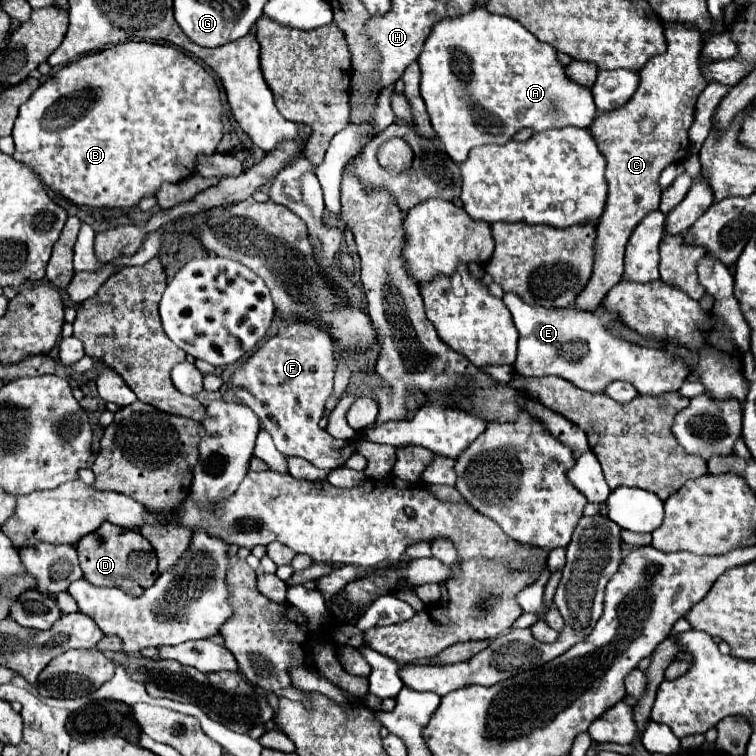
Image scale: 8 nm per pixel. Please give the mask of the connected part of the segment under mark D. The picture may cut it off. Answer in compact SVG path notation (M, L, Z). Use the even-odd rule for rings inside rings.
M105 523L97 531L85 535L77 543L79 565L83 577L95 587L117 587L131 597L139 597L149 585L153 585L157 573L157 557L151 543L135 529L121 529Z

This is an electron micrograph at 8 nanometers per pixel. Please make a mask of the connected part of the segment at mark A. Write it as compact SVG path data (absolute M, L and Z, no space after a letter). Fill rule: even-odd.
M475 7L459 17L445 17L433 25L417 59L421 69L421 97L427 105L437 137L455 163L465 161L469 151L477 145L507 143L523 127L531 127L533 131L589 127L597 111L591 89L571 81L565 75L565 67L559 65L555 53L557 51L549 43L539 41L515 19L493 15L485 7Z

